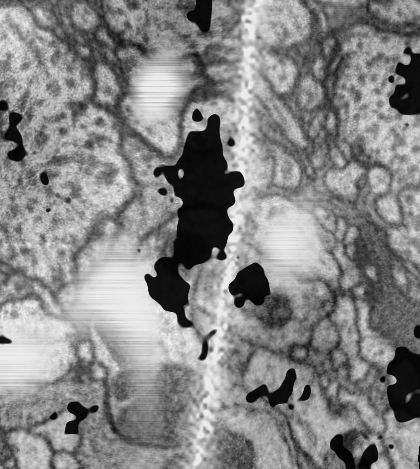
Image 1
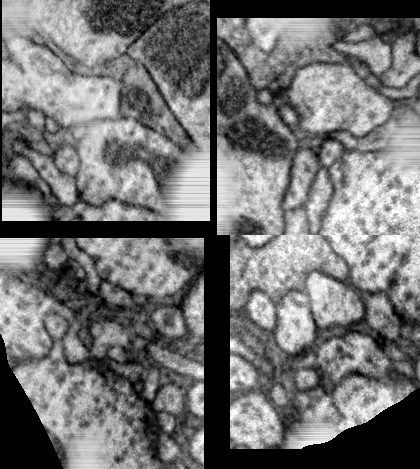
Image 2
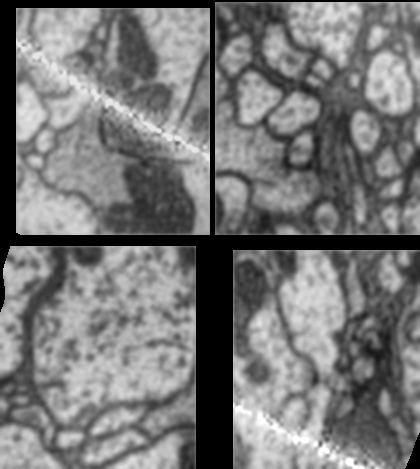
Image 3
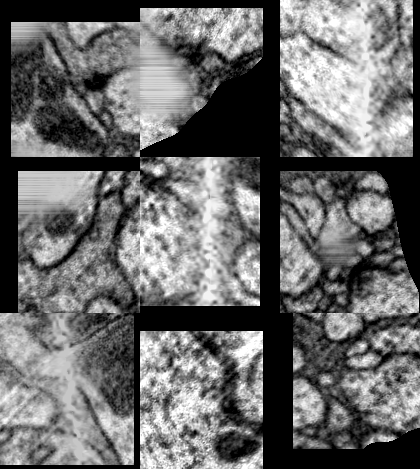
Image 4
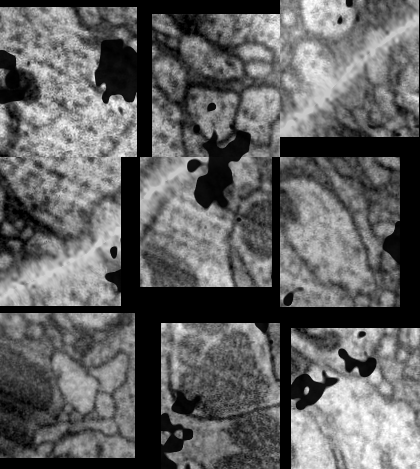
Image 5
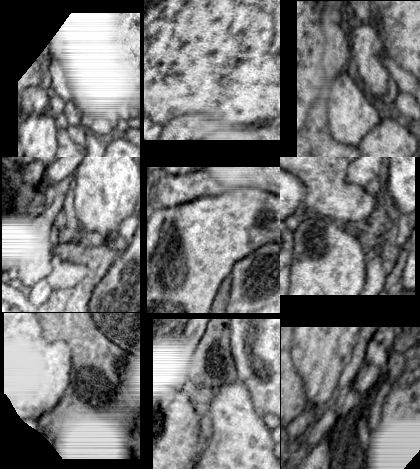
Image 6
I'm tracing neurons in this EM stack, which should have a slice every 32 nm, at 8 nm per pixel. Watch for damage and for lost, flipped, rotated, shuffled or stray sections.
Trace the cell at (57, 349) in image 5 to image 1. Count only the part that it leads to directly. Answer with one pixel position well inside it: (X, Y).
(33, 454)

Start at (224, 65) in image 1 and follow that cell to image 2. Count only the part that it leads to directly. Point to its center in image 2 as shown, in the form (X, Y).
(309, 378)

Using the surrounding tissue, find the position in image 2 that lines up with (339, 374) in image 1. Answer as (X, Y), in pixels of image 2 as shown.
(37, 133)

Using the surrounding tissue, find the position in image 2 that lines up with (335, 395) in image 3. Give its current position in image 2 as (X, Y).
(59, 203)

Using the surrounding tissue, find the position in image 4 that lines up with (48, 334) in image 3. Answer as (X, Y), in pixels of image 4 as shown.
(199, 365)

